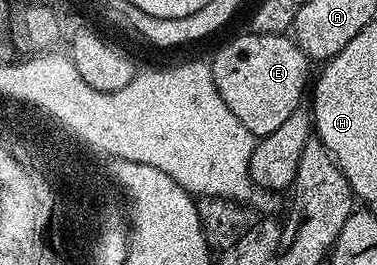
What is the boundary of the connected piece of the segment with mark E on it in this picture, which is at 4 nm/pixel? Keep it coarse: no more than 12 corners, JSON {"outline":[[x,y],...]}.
{"outline":[[243,32],[209,62],[220,99],[261,139],[303,104],[308,58]]}

